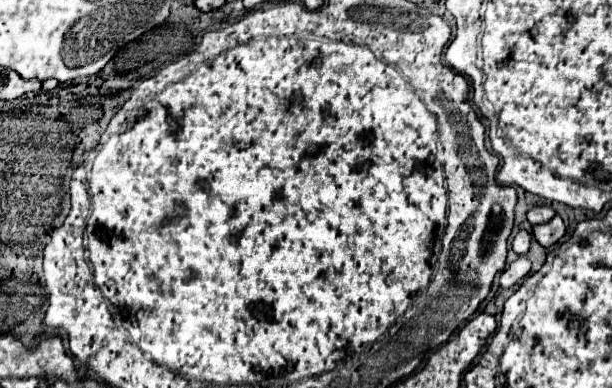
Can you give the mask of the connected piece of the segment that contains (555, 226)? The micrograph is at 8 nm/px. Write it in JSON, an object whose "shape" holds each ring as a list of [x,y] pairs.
{"shape":[[[555,215],[549,223],[535,225],[535,227],[533,227],[533,235],[535,235],[535,239],[537,239],[543,247],[551,247],[551,245],[555,245],[555,243],[565,235],[563,219],[561,219],[559,215]]]}

